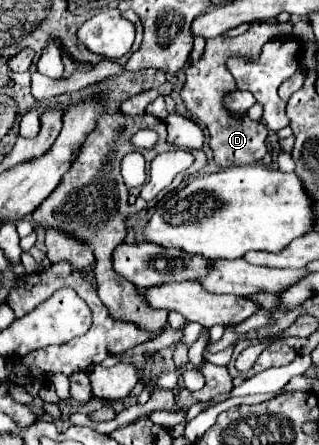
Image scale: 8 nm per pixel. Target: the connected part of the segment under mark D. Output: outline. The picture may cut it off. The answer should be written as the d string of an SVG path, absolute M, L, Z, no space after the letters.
M250 23L250 29L244 35L230 37L230 39L222 39L222 37L206 39L202 57L184 69L186 83L180 91L180 95L182 95L188 111L208 127L210 147L214 151L214 163L218 167L258 163L266 155L266 137L268 137L268 129L264 123L252 121L246 115L242 119L234 119L234 115L230 115L224 109L224 103L222 103L224 95L236 89L236 81L230 75L230 71L226 69L226 59L232 55L256 57L264 43L288 33L284 27L286 25L280 25L280 23Z

